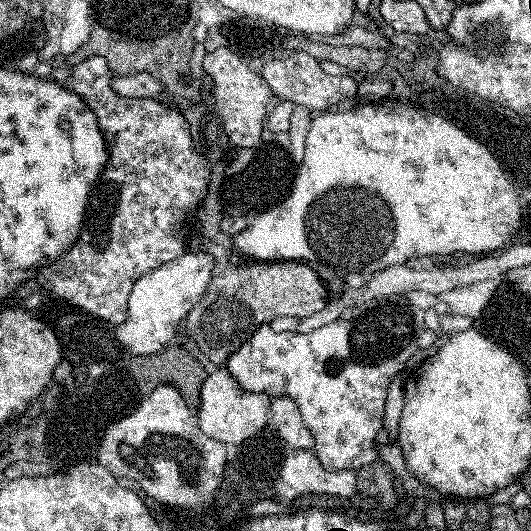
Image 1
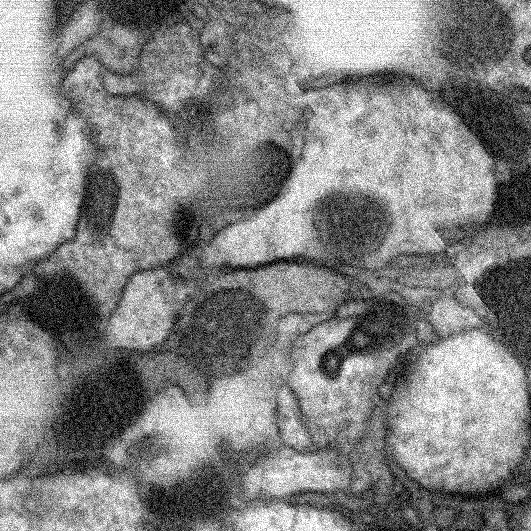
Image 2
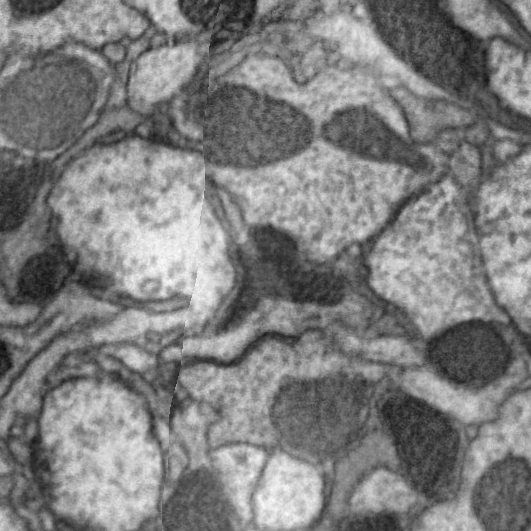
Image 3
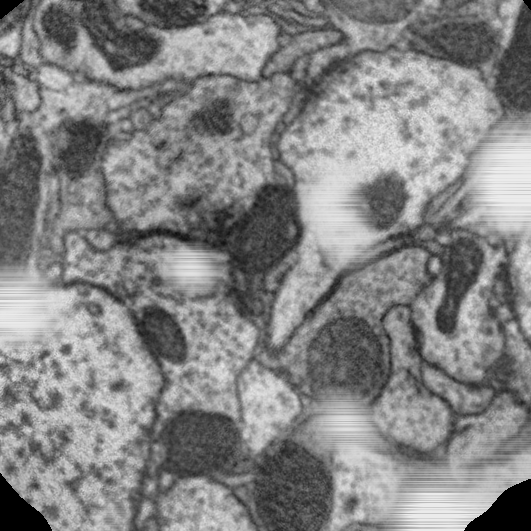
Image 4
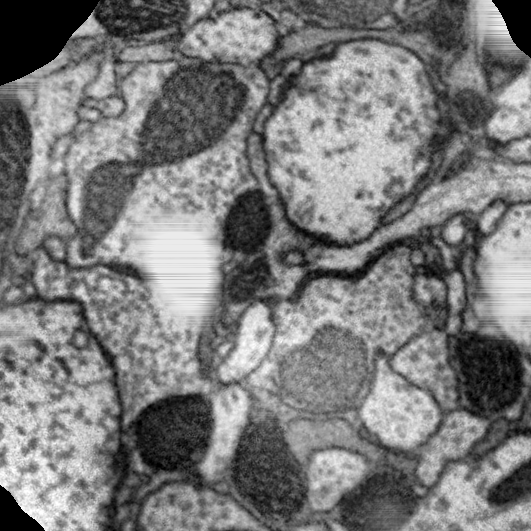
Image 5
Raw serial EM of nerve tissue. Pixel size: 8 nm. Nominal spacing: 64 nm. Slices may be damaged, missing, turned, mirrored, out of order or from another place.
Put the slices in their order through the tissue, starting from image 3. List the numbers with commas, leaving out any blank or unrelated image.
3, 5, 4, 2, 1

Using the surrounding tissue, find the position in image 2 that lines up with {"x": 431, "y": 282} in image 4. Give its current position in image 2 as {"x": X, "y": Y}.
{"x": 343, "y": 320}

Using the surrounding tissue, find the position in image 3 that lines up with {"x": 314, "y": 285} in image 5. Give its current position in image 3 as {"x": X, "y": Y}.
{"x": 269, "y": 339}

